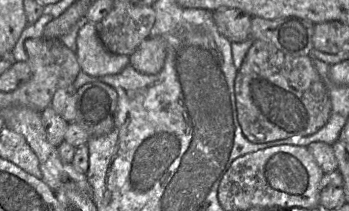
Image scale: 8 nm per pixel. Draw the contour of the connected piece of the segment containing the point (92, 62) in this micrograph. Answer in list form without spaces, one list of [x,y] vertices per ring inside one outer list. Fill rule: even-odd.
[[[89,21],[78,32],[76,55],[81,70],[93,77],[118,74],[130,64],[128,55],[106,49],[95,25]]]

